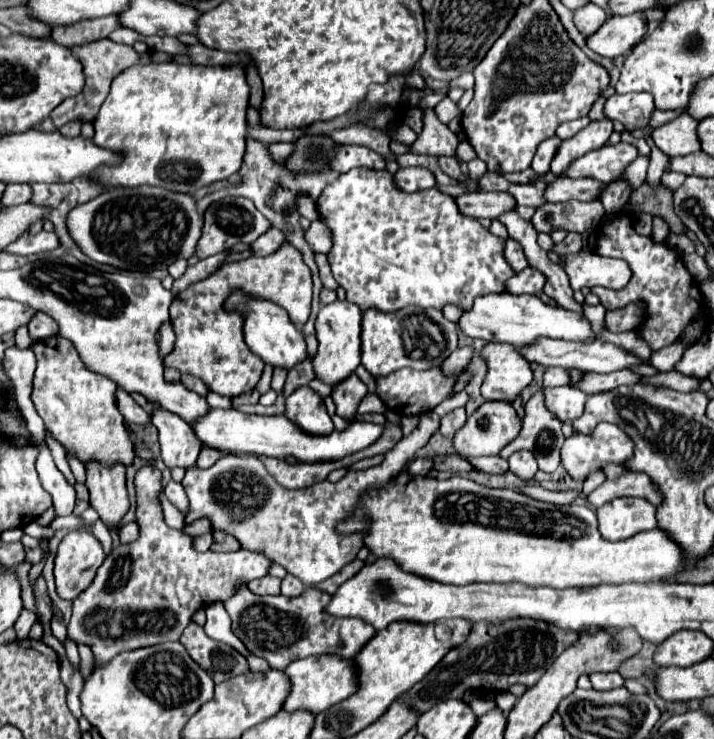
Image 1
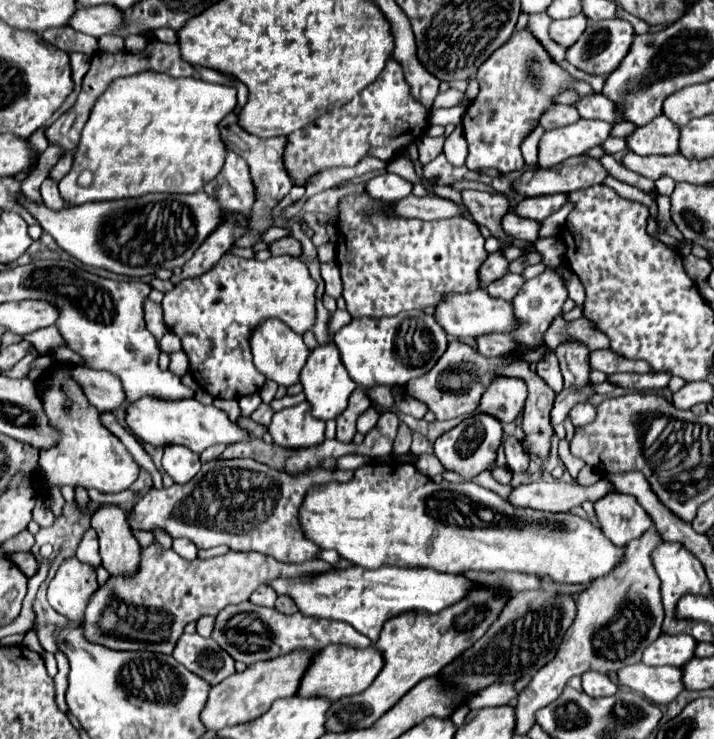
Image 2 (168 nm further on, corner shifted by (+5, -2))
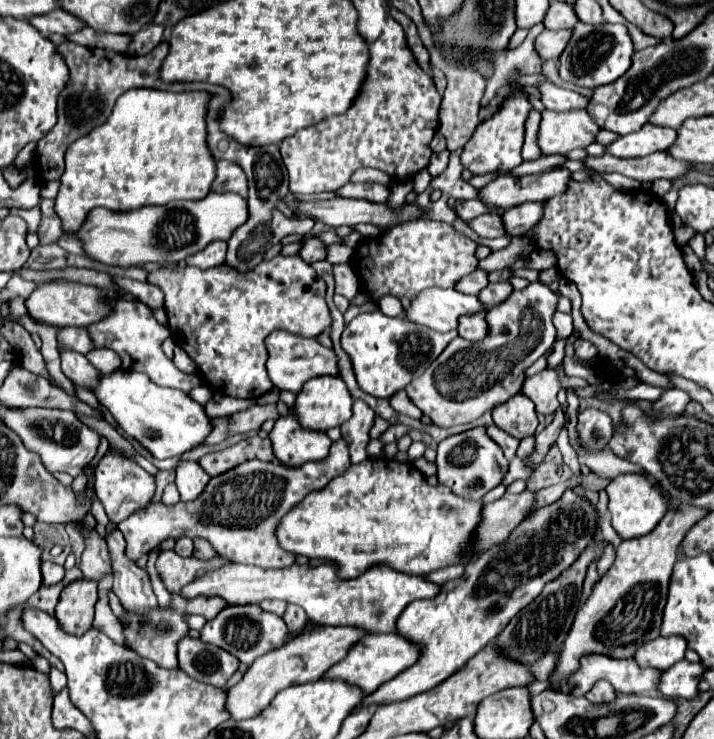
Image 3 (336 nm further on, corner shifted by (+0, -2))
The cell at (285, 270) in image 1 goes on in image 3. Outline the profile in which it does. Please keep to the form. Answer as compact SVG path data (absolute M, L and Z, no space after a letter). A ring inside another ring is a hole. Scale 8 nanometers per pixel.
M276 256L268 262L260 262L250 272L238 272L228 264L220 264L210 270L200 268L184 268L184 270L168 270L160 268L148 274L148 282L162 288L168 314L168 328L172 332L172 340L186 350L186 354L198 366L202 378L212 392L222 392L230 398L256 398L272 390L272 382L266 374L266 346L264 338L272 330L290 330L292 334L316 338L322 330L326 330L332 322L330 310L324 300L326 282L314 272L310 264L306 264L300 256Z

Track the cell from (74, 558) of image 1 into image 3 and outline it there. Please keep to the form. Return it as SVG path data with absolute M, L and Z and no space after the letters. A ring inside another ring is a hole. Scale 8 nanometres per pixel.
M82 578L70 582L56 604L56 618L70 634L84 634L94 620L94 604L98 600L98 588L94 582Z

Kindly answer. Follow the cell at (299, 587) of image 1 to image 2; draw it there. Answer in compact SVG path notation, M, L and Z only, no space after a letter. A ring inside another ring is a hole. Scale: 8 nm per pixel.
M279 596L275 608L277 608L279 612L283 612L283 614L295 614L295 612L297 612L297 606L295 606L295 602L293 602L289 596Z

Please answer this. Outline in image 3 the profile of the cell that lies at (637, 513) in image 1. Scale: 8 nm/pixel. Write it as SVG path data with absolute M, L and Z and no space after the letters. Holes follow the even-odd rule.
M620 474L616 480L612 480L606 486L608 494L608 510L612 514L612 526L618 532L622 540L640 538L656 528L656 524L662 520L662 516L668 510L668 504L658 488L654 488L654 480L640 474Z

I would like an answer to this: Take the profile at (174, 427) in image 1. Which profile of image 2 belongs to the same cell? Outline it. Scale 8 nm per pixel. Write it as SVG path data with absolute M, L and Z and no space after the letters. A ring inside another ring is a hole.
M167 446L163 454L163 468L175 484L185 484L201 470L201 460L199 454L185 446Z

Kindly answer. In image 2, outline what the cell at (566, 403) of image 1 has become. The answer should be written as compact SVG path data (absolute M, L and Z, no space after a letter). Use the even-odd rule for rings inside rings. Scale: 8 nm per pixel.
M579 402L571 408L571 422L575 426L591 424L591 420L595 420L595 406L591 406L589 402Z

